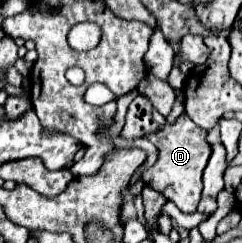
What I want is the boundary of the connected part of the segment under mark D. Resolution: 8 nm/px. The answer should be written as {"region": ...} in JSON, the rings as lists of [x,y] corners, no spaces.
{"region":[[[184,113],[174,123],[164,123],[156,133],[146,133],[146,137],[158,147],[160,157],[152,169],[146,171],[144,183],[158,193],[162,193],[168,201],[172,201],[180,211],[194,213],[202,193],[202,171],[210,157],[210,145],[206,141],[208,131],[194,125]]]}

